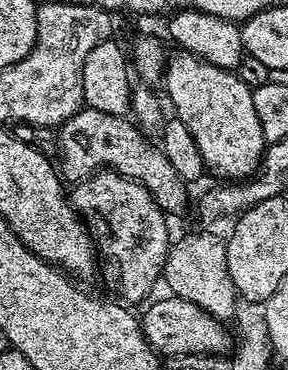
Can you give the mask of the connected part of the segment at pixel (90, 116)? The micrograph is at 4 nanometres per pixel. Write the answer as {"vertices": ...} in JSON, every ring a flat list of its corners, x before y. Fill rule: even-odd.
{"vertices":[[84,107,58,126,57,133,59,133,57,169,64,182,78,183,106,167,141,182,155,196,155,201,164,211,186,207,188,182,183,181,181,175,177,175,177,170,169,164,169,159,165,159,163,150,158,144,150,145,143,138,146,136,134,120]]}

